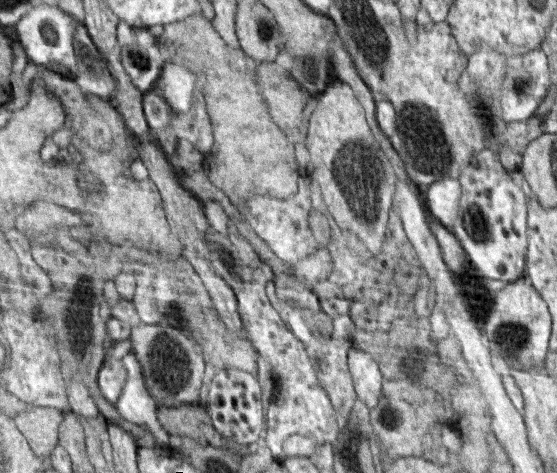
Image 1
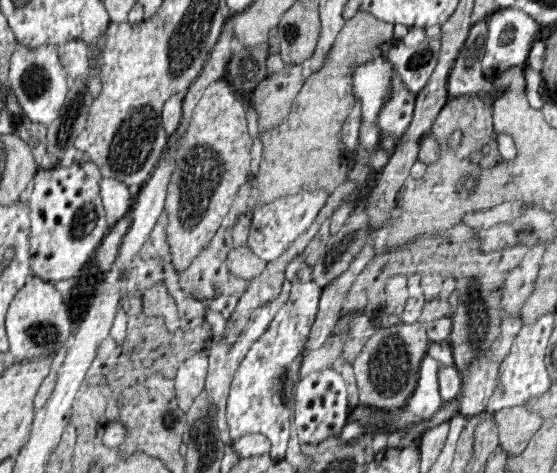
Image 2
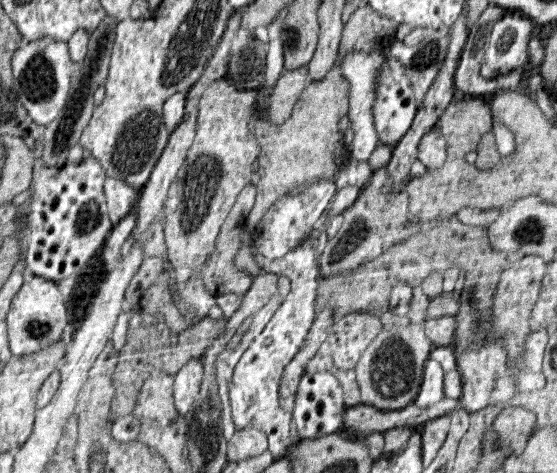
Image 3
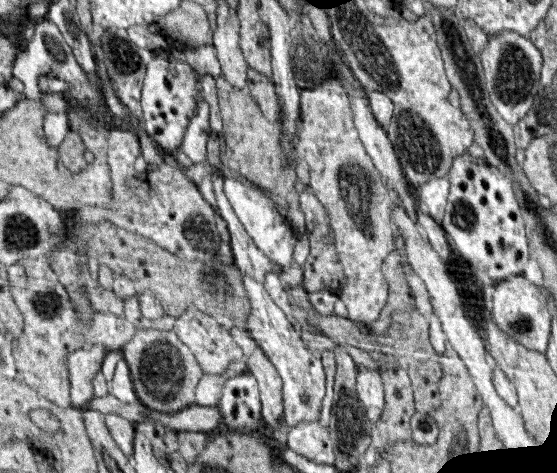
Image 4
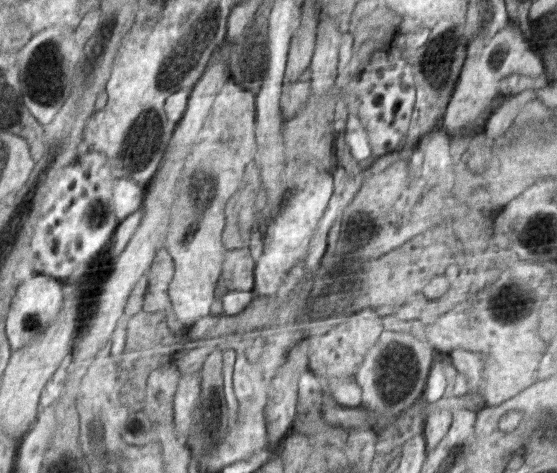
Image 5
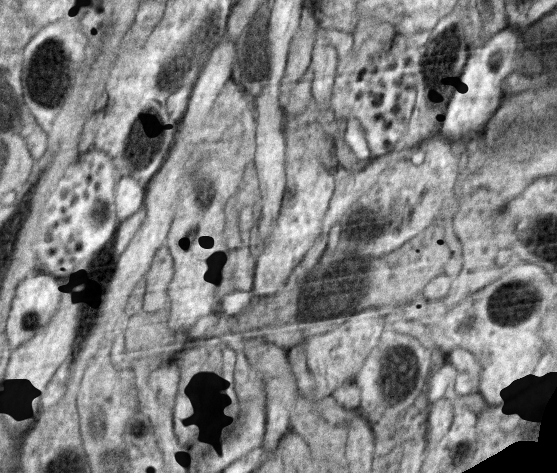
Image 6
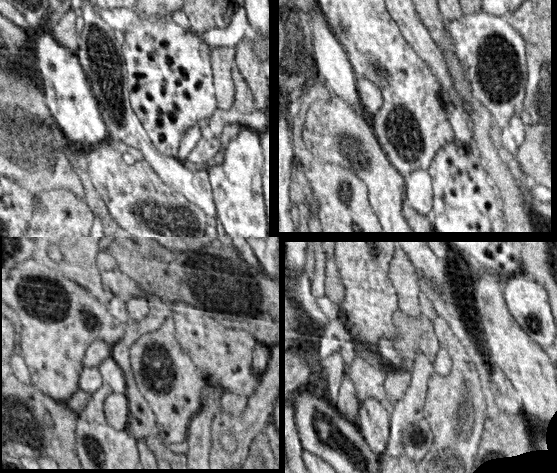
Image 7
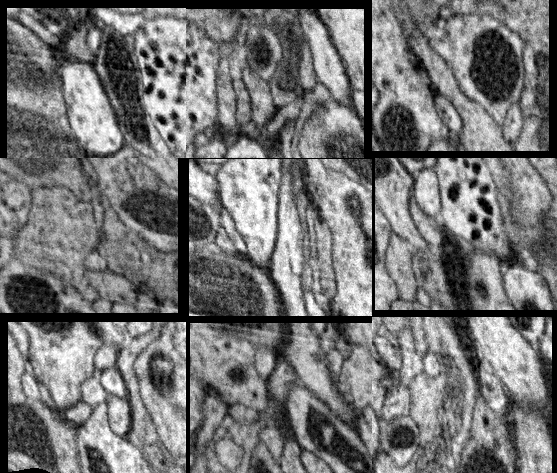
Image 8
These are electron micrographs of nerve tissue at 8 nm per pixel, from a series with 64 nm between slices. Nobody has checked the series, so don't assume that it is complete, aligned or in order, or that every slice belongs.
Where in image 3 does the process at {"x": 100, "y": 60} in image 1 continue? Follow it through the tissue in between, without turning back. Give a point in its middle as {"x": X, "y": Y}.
{"x": 467, "y": 80}

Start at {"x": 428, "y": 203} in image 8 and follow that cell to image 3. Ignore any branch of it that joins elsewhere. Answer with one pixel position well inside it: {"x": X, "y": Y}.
{"x": 119, "y": 196}

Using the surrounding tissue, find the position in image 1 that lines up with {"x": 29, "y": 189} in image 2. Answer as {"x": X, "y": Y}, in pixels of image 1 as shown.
{"x": 527, "y": 189}

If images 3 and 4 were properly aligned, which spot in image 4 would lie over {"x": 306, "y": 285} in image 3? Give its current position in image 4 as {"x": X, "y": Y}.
{"x": 250, "y": 285}

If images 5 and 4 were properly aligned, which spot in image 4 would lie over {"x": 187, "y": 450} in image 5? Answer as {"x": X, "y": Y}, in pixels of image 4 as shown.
{"x": 369, "y": 450}

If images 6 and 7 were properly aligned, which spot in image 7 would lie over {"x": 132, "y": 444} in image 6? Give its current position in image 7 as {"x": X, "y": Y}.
{"x": 430, "y": 449}

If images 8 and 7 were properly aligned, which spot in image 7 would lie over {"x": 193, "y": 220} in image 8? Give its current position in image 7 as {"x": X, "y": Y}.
{"x": 180, "y": 219}

